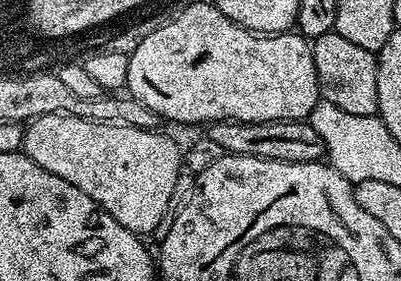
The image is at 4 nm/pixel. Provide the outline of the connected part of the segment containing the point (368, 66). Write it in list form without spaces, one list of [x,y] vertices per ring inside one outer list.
[[[333,30],[312,40],[314,61],[316,62],[316,78],[321,99],[332,102],[332,106],[340,106],[347,114],[378,115],[378,95],[376,94],[376,74],[378,58],[375,53],[348,42],[339,32]]]

